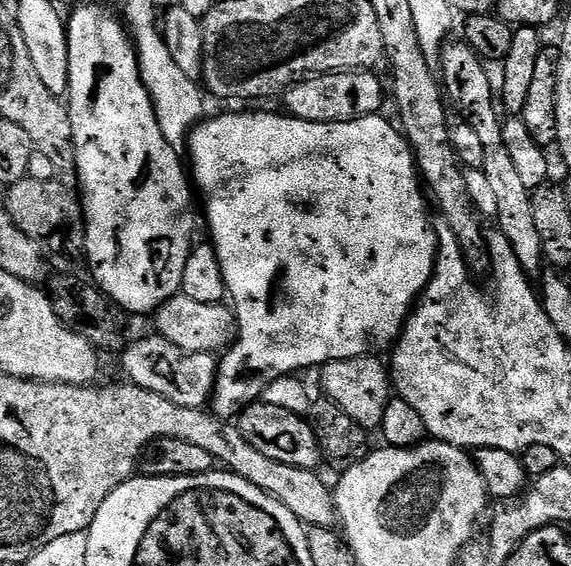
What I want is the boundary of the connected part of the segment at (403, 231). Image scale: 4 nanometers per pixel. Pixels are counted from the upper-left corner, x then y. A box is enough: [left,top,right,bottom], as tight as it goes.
[189,110,437,420]

